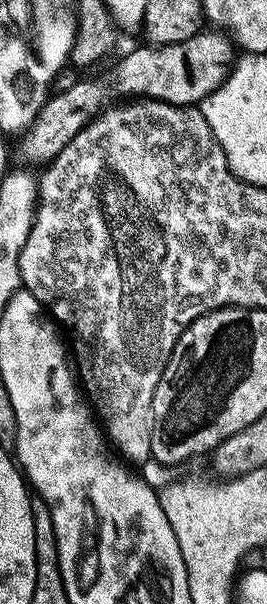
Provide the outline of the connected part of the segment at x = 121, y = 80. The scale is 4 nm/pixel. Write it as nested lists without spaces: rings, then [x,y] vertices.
[[[201,30],[180,44],[142,47],[125,53],[104,76],[91,76],[69,85],[64,92],[56,91],[22,137],[24,154],[31,160],[53,160],[85,125],[115,101],[146,98],[176,106],[198,105],[223,83],[233,64],[232,41],[219,30]]]

